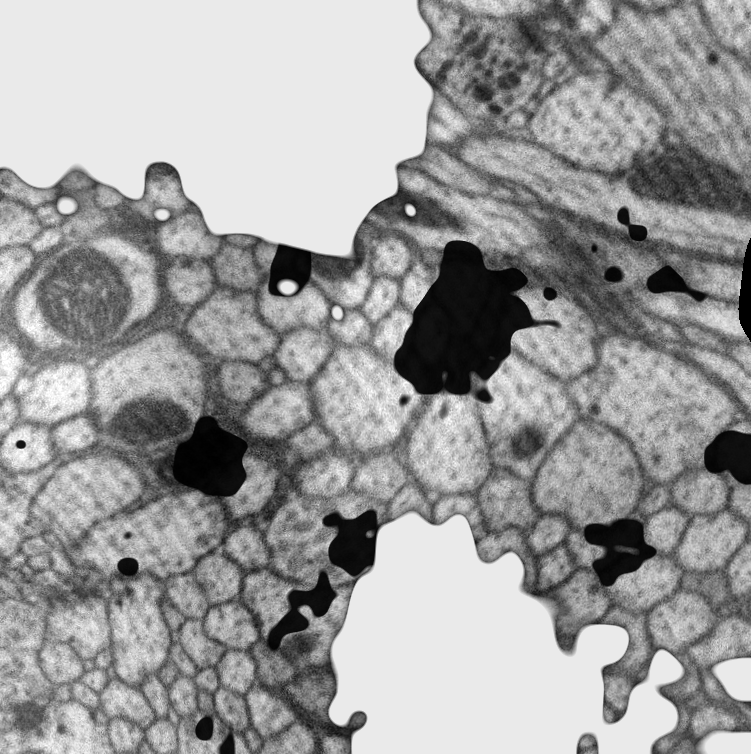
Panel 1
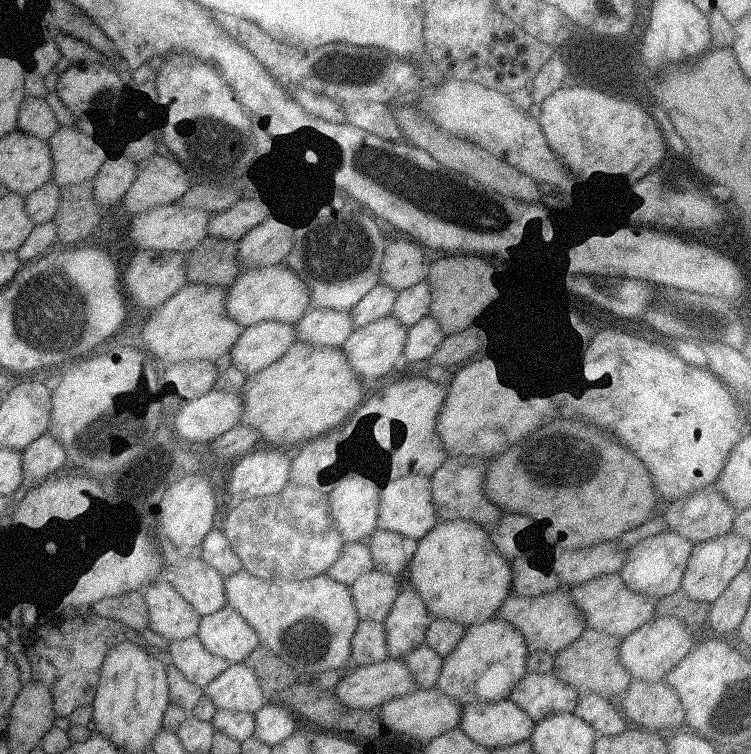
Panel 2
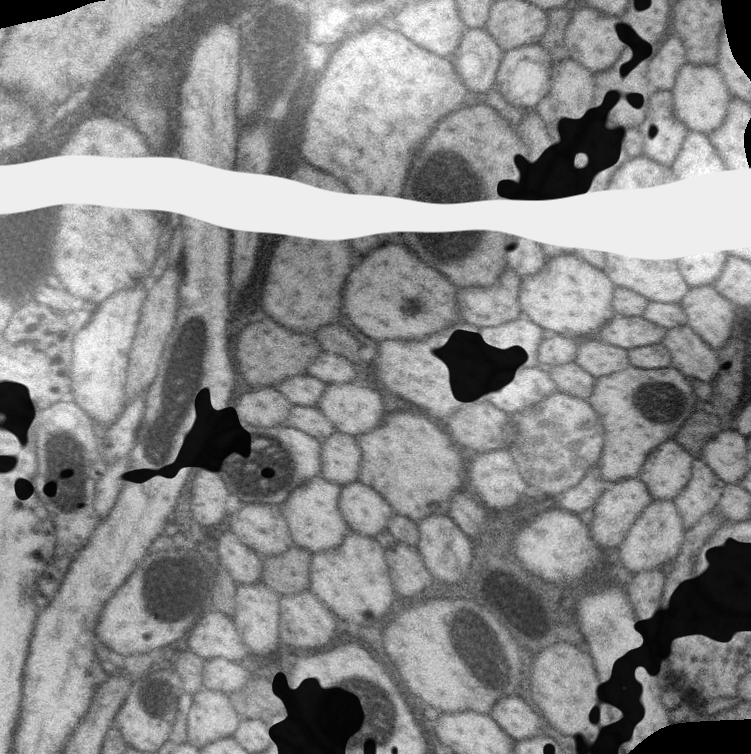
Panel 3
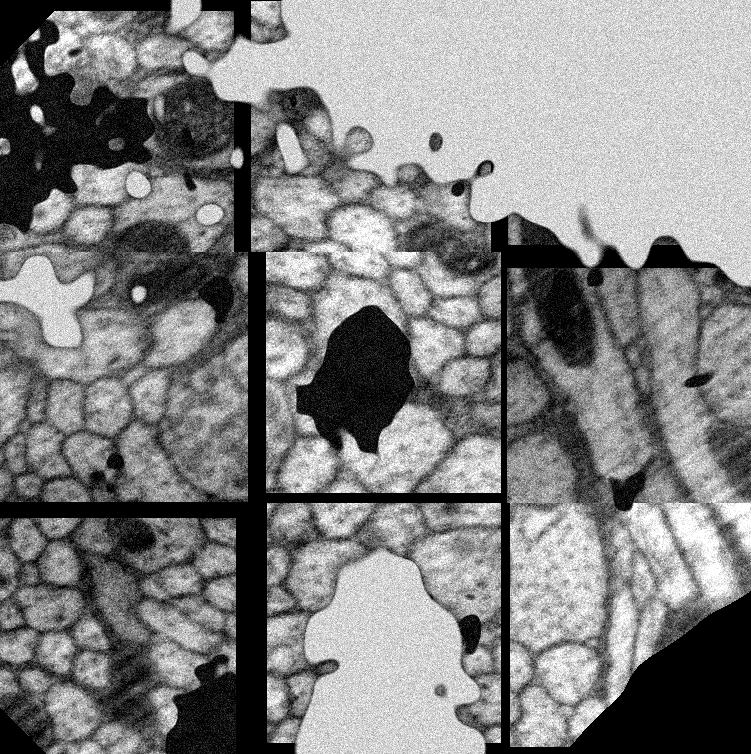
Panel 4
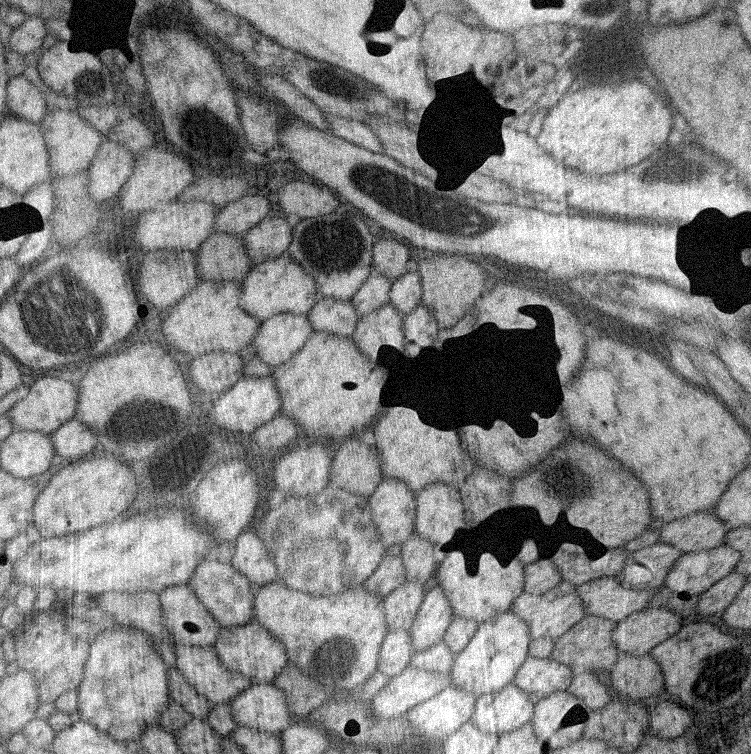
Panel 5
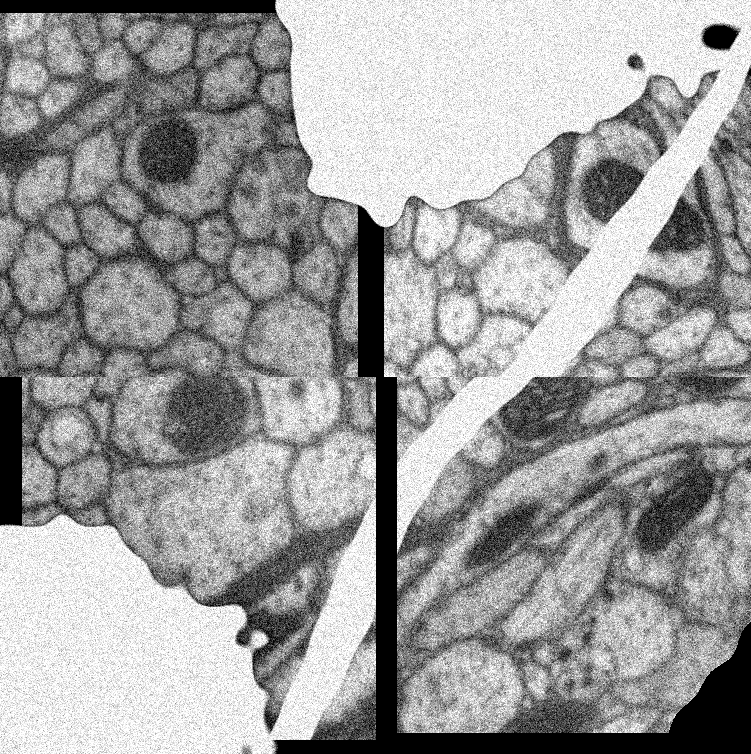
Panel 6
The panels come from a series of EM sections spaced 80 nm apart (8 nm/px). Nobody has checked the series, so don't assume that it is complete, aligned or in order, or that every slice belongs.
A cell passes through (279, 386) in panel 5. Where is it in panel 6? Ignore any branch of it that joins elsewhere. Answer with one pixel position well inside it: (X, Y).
(397, 312)

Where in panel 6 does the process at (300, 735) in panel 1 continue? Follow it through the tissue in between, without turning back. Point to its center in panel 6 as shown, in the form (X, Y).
(64, 57)

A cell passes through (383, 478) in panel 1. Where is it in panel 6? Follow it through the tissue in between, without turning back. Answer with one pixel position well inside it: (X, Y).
(317, 275)

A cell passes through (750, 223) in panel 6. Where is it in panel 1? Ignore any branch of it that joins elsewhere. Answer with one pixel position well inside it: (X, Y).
(15, 222)

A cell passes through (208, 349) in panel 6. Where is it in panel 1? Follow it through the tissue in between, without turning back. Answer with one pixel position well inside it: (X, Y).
(505, 502)

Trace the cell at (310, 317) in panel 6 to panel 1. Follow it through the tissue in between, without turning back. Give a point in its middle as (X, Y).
(449, 449)

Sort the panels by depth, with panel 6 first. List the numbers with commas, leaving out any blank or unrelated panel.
6, 3, 2, 5, 4, 1

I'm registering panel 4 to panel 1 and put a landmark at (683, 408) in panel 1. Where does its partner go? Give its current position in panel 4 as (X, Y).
(568, 601)

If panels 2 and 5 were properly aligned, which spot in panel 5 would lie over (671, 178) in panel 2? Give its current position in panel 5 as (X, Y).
(673, 162)

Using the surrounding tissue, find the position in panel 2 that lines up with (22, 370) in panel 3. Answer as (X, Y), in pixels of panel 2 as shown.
(470, 32)

